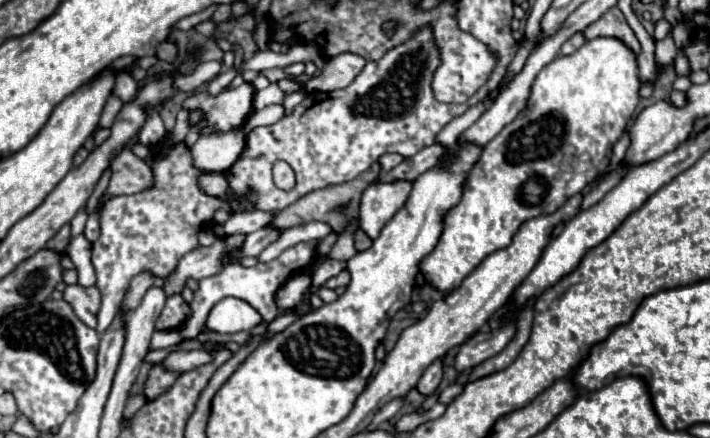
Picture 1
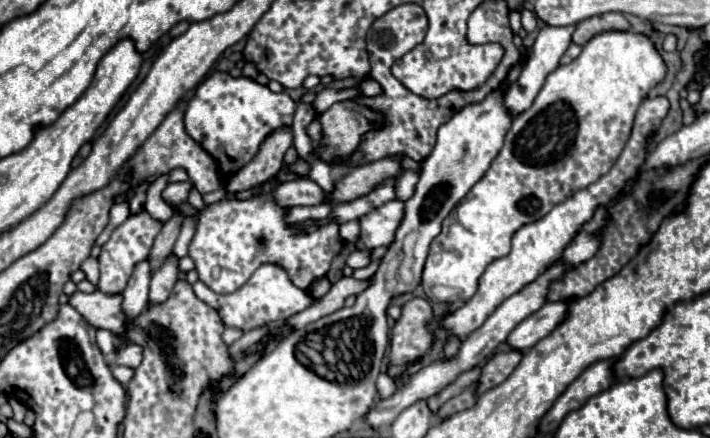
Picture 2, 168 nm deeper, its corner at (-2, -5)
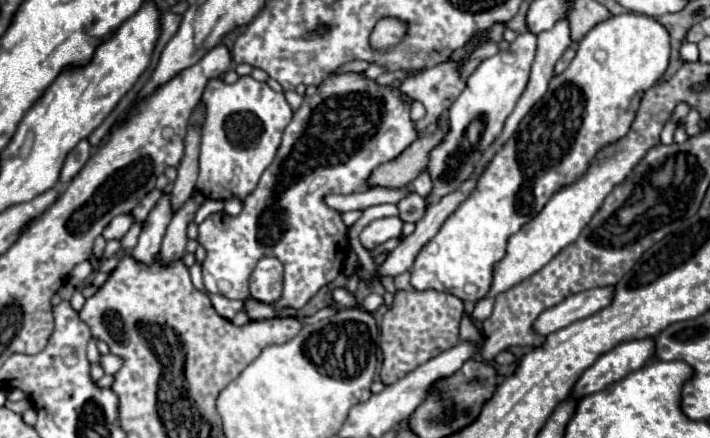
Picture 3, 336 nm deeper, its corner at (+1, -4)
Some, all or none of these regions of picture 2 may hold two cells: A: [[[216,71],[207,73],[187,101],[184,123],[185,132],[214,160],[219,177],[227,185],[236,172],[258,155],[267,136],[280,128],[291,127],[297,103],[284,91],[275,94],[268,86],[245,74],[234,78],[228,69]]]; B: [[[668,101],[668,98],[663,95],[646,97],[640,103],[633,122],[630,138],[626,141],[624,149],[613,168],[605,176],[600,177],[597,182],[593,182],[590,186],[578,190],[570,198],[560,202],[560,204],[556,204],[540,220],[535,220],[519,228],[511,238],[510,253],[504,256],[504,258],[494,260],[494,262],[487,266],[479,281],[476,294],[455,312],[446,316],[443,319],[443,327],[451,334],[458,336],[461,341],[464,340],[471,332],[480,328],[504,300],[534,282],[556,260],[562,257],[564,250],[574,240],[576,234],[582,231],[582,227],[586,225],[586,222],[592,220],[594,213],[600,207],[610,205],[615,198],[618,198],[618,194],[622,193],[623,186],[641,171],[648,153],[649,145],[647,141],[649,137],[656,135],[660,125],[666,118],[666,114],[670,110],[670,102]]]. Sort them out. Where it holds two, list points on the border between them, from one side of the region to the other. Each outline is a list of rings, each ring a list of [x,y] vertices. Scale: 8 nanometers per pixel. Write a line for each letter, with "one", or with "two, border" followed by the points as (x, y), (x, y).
A: one
B: one

